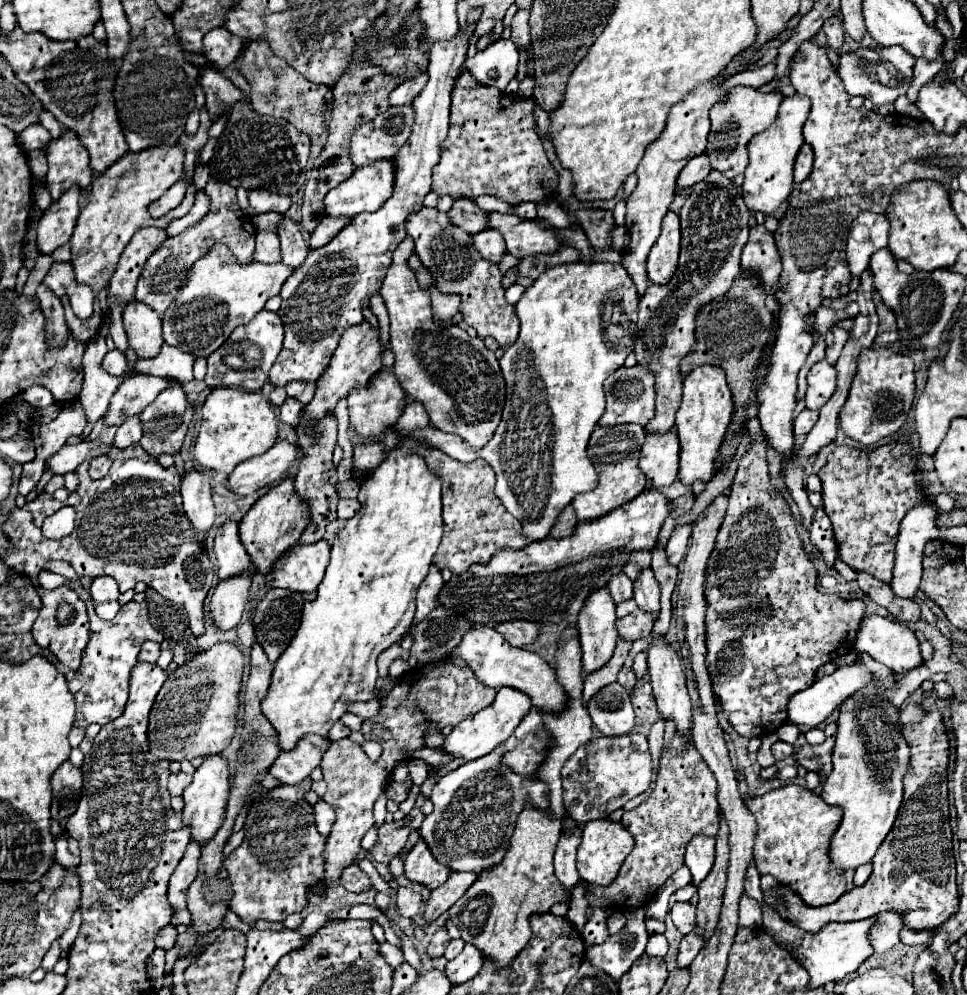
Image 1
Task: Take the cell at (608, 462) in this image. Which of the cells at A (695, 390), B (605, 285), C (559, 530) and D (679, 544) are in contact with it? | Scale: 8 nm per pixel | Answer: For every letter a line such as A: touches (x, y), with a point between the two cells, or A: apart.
A: apart
B: touches (592, 465)
C: touches (574, 512)
D: apart

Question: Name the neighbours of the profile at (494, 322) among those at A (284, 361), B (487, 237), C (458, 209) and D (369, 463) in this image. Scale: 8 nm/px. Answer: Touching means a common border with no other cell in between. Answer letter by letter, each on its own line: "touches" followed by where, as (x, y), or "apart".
A: touches (407, 217)
B: touches (479, 253)
C: touches (456, 225)
D: apart

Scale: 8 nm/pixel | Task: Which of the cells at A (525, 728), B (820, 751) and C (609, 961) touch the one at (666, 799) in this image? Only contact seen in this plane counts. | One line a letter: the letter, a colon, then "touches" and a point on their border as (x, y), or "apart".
A: apart
B: apart
C: touches (634, 909)

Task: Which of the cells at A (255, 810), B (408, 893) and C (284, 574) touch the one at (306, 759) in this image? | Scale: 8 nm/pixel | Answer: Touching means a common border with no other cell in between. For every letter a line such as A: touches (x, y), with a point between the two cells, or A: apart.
A: touches (295, 783)
B: apart
C: apart

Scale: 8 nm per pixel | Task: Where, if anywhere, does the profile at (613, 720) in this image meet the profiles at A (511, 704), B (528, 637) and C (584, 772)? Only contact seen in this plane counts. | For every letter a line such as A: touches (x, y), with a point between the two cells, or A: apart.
A: apart
B: apart
C: touches (617, 735)

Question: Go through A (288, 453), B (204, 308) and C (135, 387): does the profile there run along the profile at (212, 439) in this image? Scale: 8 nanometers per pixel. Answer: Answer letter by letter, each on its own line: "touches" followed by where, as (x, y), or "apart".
A: touches (252, 457)
B: apart
C: apart

